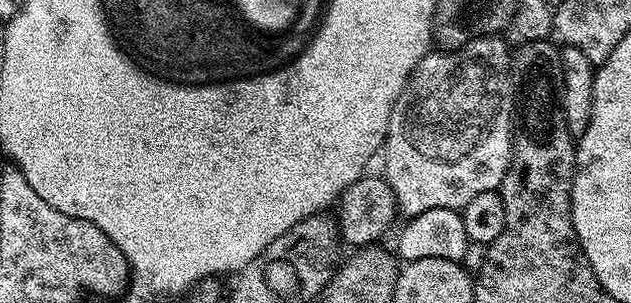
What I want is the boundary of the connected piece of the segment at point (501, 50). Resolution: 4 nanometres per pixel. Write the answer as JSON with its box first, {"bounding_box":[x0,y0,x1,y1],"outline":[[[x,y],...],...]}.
{"bounding_box":[383,36,515,216],"outline":[[[486,36],[483,38],[472,38],[467,44],[457,47],[455,50],[447,50],[444,48],[434,49],[428,54],[424,54],[419,60],[419,64],[411,72],[411,76],[407,80],[407,84],[403,88],[403,92],[399,96],[399,100],[395,100],[395,108],[391,108],[391,120],[387,124],[387,136],[385,137],[385,144],[383,147],[383,158],[385,154],[385,171],[383,171],[383,177],[389,182],[393,189],[393,196],[396,202],[396,209],[405,216],[412,216],[419,212],[431,212],[431,208],[451,208],[455,211],[460,211],[462,206],[467,204],[467,200],[472,200],[474,196],[479,196],[479,192],[491,192],[497,190],[500,187],[503,176],[507,172],[509,167],[509,161],[513,159],[513,131],[515,129],[515,79],[513,77],[513,71],[511,69],[511,46],[508,46],[504,42],[504,37],[501,36]]]}

